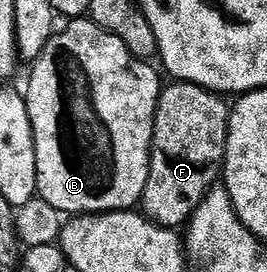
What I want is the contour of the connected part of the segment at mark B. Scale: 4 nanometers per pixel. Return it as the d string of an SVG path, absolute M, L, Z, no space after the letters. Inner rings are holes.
M88 17L70 21L66 26L69 26L66 30L58 29L54 33L47 48L32 63L29 90L24 91L35 132L38 195L66 216L132 210L147 188L155 112L163 89L162 75L157 75L148 61L136 58L119 36L99 28Z

